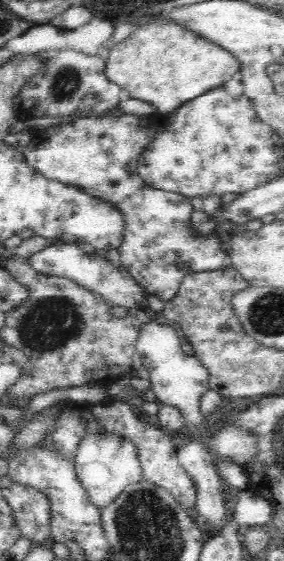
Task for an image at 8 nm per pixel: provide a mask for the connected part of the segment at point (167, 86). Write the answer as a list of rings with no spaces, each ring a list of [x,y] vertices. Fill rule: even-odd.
[[[158,18],[149,25],[143,25],[110,50],[104,74],[113,85],[122,89],[127,98],[145,101],[155,107],[157,114],[167,117],[181,105],[229,81],[238,69],[238,61],[221,46],[197,37],[196,33],[177,25],[176,21]]]

